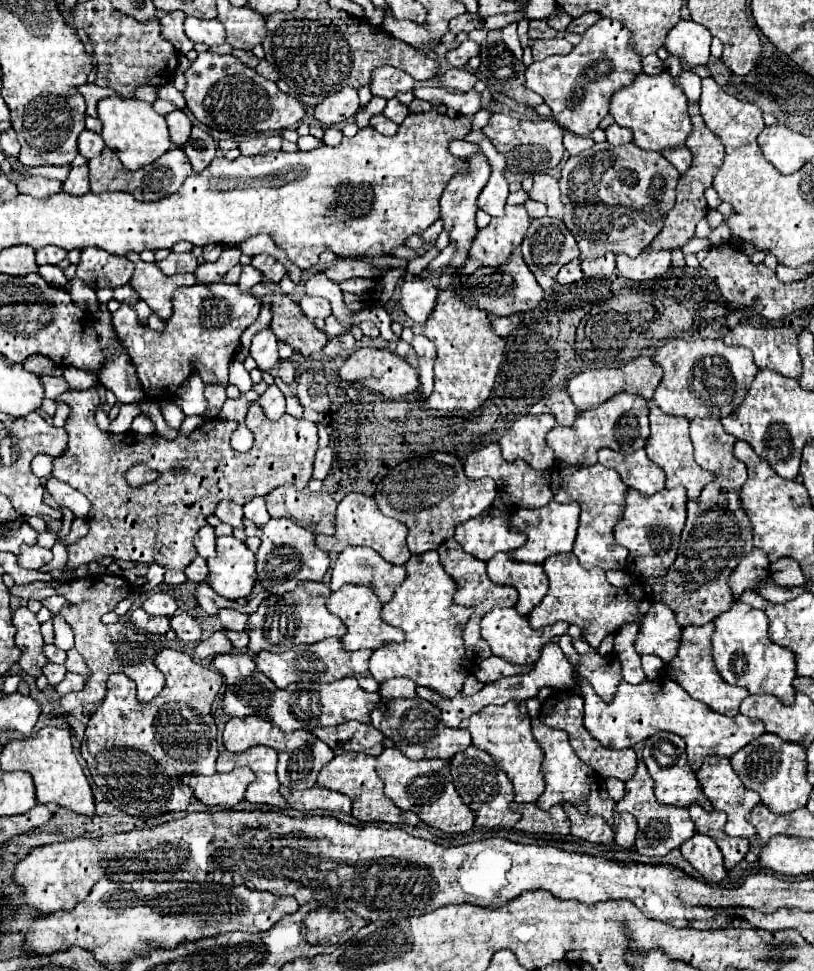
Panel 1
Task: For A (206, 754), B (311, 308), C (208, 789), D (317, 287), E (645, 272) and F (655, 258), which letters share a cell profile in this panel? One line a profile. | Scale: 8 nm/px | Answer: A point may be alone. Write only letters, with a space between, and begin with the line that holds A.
A
B
C
D
E F

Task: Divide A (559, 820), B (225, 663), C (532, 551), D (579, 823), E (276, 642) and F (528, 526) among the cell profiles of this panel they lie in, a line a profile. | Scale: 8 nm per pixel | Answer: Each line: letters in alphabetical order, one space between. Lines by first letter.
A
B
C F
D
E

